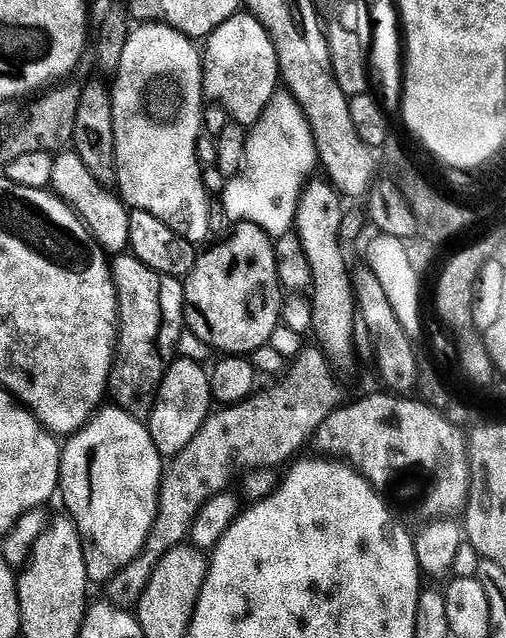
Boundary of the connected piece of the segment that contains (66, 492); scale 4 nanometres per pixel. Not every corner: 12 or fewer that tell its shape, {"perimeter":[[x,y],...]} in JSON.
{"perimeter":[[99,408],[58,460],[87,575],[140,554],[165,464],[147,424]]}

